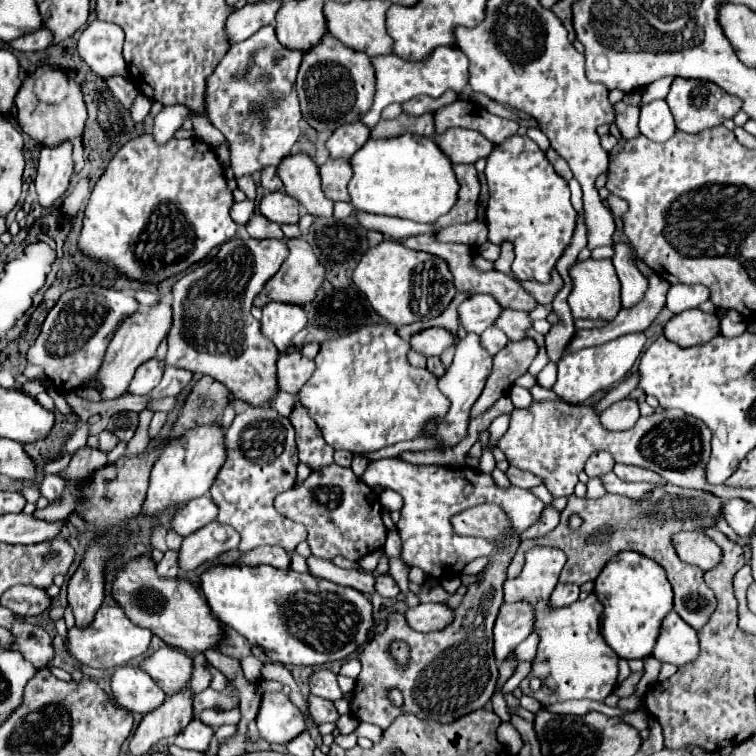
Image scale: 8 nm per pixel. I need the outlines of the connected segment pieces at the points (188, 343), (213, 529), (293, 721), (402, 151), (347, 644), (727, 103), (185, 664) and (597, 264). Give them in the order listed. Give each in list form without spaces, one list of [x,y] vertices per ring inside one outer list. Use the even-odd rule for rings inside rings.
[[[233,238],[225,242],[217,256],[207,264],[197,266],[189,274],[185,274],[173,286],[173,328],[167,336],[169,348],[165,356],[165,366],[183,368],[189,372],[205,374],[221,384],[225,384],[237,400],[247,402],[249,406],[269,406],[275,394],[279,392],[277,386],[277,358],[279,350],[271,340],[263,338],[261,324],[251,316],[253,298],[261,292],[263,284],[277,272],[277,268],[287,258],[287,240],[253,240],[253,238]]]
[[[213,520],[203,528],[189,534],[179,550],[181,570],[195,570],[205,560],[215,560],[219,554],[239,546],[239,534],[227,526]]]
[[[265,694],[259,714],[257,714],[257,728],[261,738],[269,744],[289,744],[299,732],[307,730],[307,722],[301,710],[283,694]]]
[[[403,134],[397,138],[369,140],[351,156],[349,164],[353,178],[347,188],[351,204],[357,210],[433,224],[439,216],[447,214],[457,200],[459,184],[451,170],[451,160],[431,138]]]
[[[213,564],[201,574],[201,590],[221,624],[231,626],[281,664],[313,666],[347,658],[367,642],[373,626],[371,602],[361,592],[293,570]]]
[[[675,78],[665,102],[671,108],[677,130],[687,132],[687,134],[699,134],[707,128],[715,128],[715,126],[723,124],[725,120],[733,118],[741,110],[741,100],[739,98],[727,94],[725,90],[721,90],[713,82],[703,82],[703,80]]]
[[[165,646],[159,648],[155,654],[147,656],[139,664],[139,668],[143,668],[157,682],[157,686],[169,696],[187,686],[187,682],[191,680],[193,660],[183,650]]]
[[[585,260],[575,262],[569,268],[573,290],[569,294],[569,306],[573,318],[589,318],[589,320],[613,320],[617,312],[621,310],[621,298],[619,298],[619,280],[615,274],[615,268],[611,260]]]

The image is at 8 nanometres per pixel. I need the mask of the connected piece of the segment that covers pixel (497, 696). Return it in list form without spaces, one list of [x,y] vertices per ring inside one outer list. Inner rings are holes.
[[[497,690],[497,692],[493,694],[493,696],[491,697],[491,702],[493,711],[500,717],[501,721],[510,721],[511,716],[509,714],[505,698],[503,697],[503,694],[501,694],[501,690]]]

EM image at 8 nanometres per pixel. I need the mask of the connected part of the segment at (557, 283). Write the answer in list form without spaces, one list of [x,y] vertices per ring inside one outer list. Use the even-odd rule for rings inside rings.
[[[551,272],[551,282],[547,284],[539,284],[539,282],[523,282],[521,284],[539,304],[543,306],[551,306],[553,298],[557,296],[557,292],[563,288],[563,280],[559,276],[559,272]]]

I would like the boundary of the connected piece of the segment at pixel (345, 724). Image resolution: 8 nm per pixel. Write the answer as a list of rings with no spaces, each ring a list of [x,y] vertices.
[[[347,714],[347,716],[341,716],[341,720],[337,722],[337,728],[341,730],[341,734],[353,734],[359,726],[359,720],[355,720],[355,716]]]

